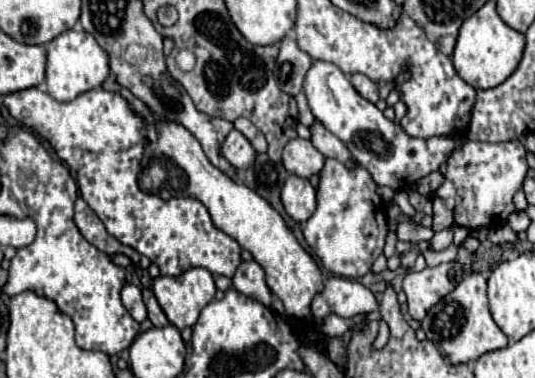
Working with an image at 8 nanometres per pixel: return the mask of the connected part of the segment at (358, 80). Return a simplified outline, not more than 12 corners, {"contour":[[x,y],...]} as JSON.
{"contour":[[353,74],[351,84],[365,100],[377,102],[377,84],[363,74]]}

